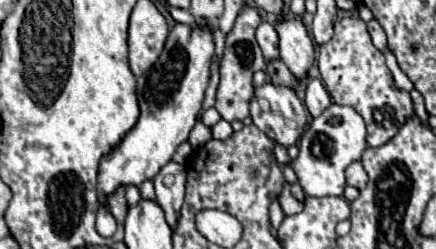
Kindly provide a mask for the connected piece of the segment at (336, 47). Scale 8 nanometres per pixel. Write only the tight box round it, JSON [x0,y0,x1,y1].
[317,16,415,146]

